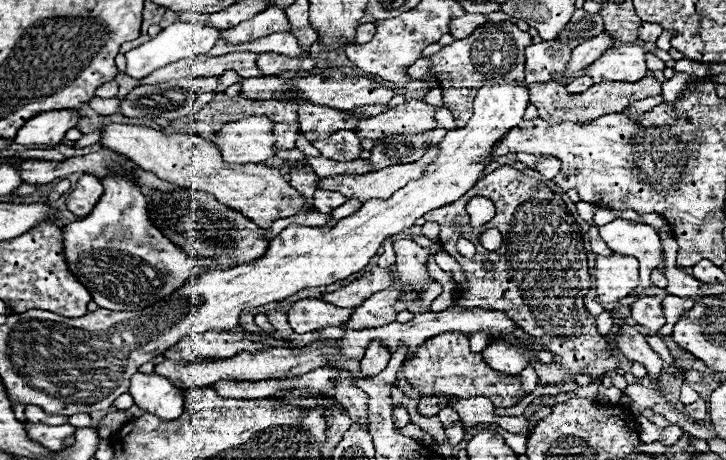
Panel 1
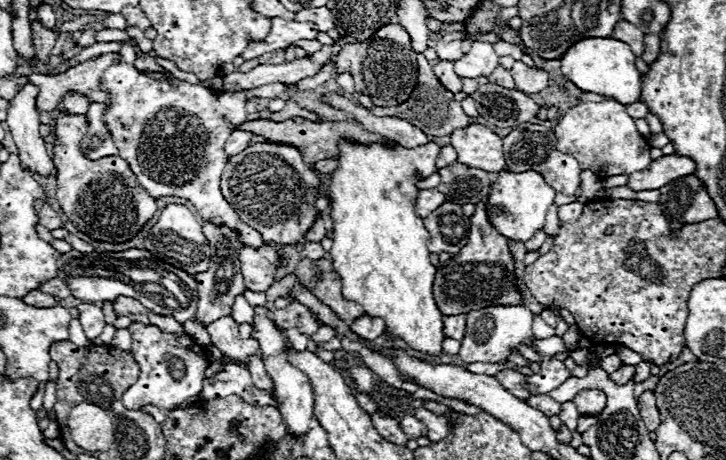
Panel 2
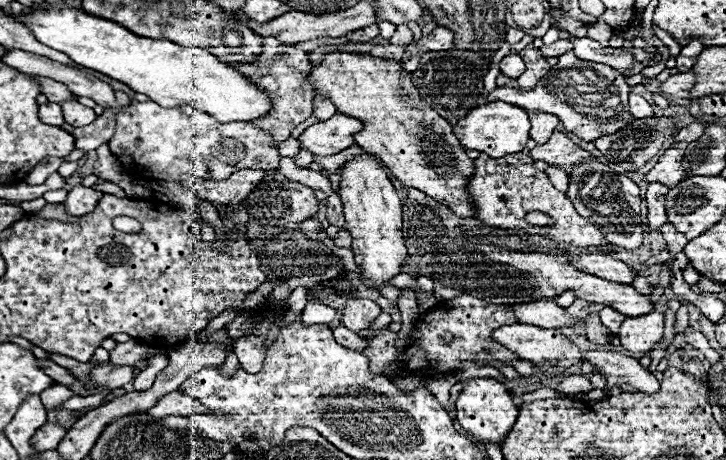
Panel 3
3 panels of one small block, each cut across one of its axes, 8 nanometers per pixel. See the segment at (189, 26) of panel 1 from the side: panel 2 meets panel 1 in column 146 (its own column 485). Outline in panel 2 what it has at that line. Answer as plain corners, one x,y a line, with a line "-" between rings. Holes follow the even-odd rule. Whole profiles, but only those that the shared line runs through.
472,42
468,54
454,62
454,70
462,74
462,78
476,78
476,76
490,76
498,66
498,54
490,42

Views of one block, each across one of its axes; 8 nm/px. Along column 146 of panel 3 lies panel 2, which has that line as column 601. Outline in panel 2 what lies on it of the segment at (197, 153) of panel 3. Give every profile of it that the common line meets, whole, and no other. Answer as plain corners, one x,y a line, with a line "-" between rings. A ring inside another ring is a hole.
604,100
604,102
580,102
568,108
554,126
558,150
572,154
582,170
592,170
600,178
640,172
650,164
650,146
636,130
634,118
626,114
626,106

